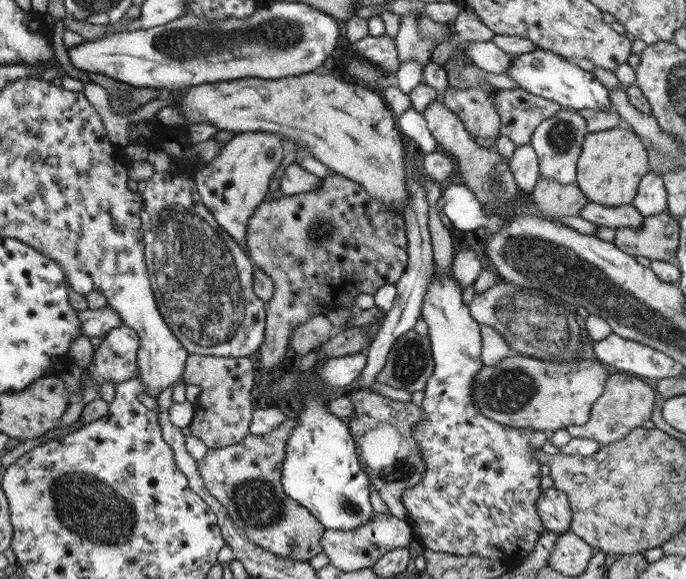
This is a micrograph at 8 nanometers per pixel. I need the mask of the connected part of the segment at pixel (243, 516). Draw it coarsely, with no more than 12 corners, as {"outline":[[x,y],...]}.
{"outline":[[296,419],[197,461],[256,545],[309,561],[325,526],[283,489]]}

